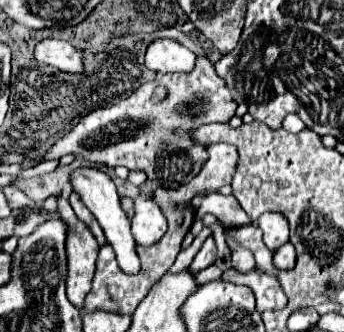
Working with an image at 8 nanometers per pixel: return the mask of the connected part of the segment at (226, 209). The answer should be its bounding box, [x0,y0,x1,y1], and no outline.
[192,193,252,227]

